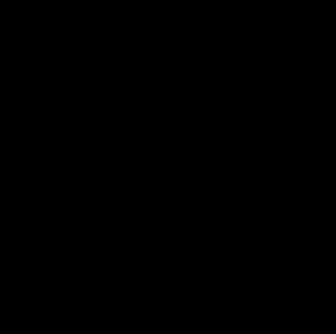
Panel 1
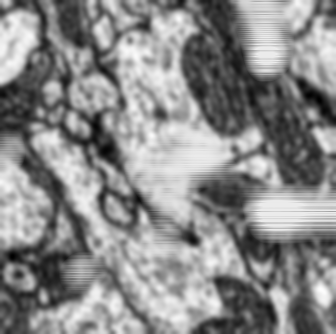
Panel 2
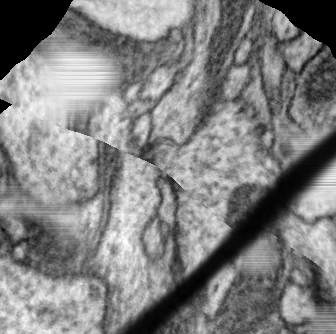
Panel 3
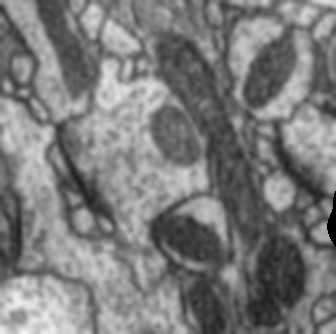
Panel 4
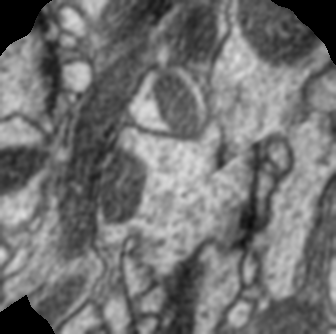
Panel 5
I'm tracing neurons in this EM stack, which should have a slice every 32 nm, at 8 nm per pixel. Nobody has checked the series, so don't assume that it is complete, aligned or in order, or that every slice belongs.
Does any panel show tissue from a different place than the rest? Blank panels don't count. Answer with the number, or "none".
none

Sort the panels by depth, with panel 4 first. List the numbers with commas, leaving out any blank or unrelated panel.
4, 5, 3, 2

